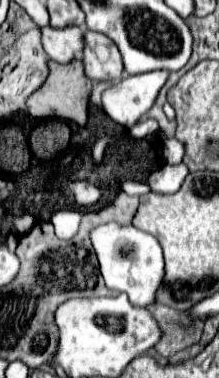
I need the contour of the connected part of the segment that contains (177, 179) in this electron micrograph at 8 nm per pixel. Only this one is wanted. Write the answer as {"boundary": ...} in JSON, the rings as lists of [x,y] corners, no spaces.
{"boundary":[[[175,164],[175,166],[163,166],[157,172],[153,172],[147,180],[147,184],[151,186],[153,192],[159,194],[169,194],[169,192],[177,192],[185,180],[185,176],[189,174],[189,168],[185,164]]]}

